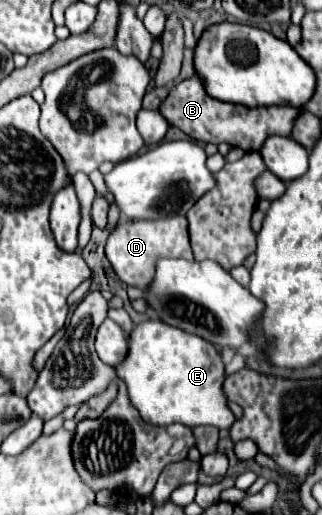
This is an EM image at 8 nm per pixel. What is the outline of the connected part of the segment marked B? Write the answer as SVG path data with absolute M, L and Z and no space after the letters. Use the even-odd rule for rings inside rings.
M198 76L182 80L178 86L172 86L158 112L168 120L168 124L180 128L192 140L220 144L226 142L230 146L242 148L246 152L260 150L268 136L290 136L294 118L300 114L300 108L288 106L268 106L268 108L248 108L244 104L230 104L216 100L206 94Z

